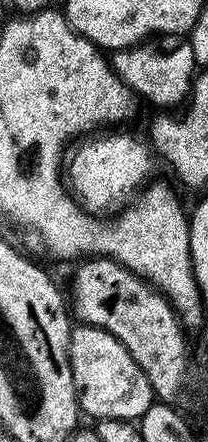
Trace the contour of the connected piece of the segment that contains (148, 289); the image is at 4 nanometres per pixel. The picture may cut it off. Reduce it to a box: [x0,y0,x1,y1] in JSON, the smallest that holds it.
[69,257,191,404]

